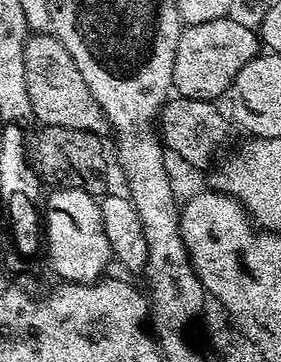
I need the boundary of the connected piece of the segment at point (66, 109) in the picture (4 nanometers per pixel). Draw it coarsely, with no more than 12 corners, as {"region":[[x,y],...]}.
{"region":[[33,32],[23,72],[34,119],[102,136],[111,127],[71,52]]}

